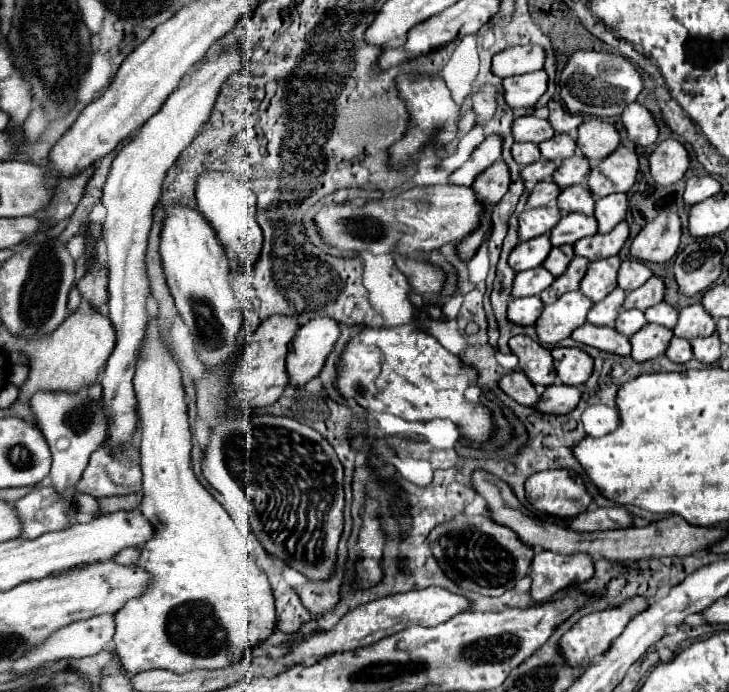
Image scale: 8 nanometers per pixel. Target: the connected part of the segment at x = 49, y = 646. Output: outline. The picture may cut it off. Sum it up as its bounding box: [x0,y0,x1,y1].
[9,614,115,676]

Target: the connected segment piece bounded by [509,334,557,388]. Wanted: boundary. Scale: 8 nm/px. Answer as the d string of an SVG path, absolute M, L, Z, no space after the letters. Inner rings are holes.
M519 334L509 340L511 352L519 358L519 368L521 372L531 380L535 388L545 388L553 384L555 380L555 368L551 360L551 352L543 348L539 342L533 338Z

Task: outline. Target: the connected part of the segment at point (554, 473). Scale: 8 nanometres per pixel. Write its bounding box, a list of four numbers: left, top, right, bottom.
[525,470,591,520]

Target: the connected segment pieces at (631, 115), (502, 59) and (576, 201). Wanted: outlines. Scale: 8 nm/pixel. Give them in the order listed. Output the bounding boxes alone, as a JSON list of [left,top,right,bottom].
[[621,102,659,146],[491,46,545,78],[557,184,593,216]]

